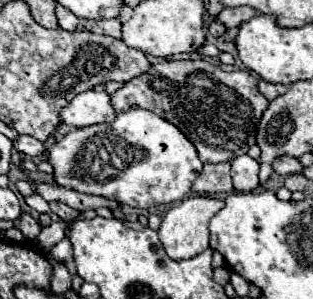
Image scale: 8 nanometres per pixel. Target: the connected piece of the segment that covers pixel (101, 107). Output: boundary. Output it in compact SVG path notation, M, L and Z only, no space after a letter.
M85 91L59 111L59 119L71 127L87 127L115 119L115 109L109 105L109 95L101 91Z

